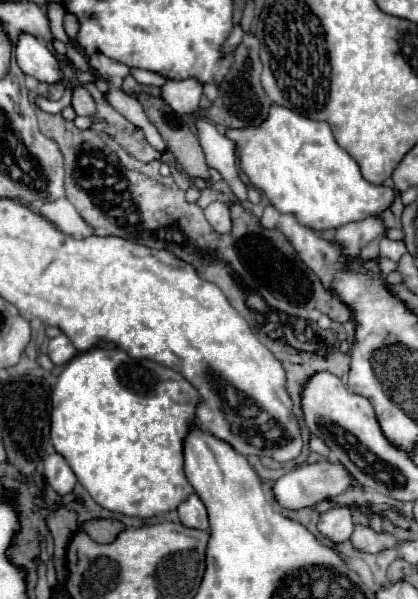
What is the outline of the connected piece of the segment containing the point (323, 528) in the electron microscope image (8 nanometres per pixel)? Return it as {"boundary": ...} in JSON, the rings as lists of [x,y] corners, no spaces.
{"boundary":[[[347,506],[331,508],[319,516],[317,528],[321,534],[325,534],[335,544],[349,540],[355,524],[353,524],[353,512]]]}

